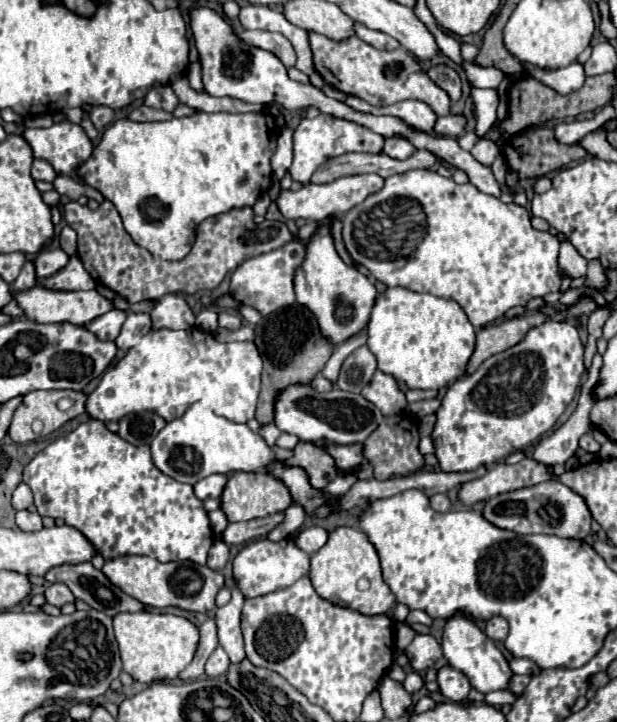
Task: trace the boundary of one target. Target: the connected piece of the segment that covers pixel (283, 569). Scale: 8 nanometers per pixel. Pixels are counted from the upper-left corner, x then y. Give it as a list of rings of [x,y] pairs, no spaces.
[[[257,538],[257,540],[251,540],[247,542],[239,554],[235,556],[233,560],[233,580],[235,580],[235,586],[241,590],[241,594],[245,598],[257,598],[257,596],[265,596],[265,594],[271,594],[271,592],[277,592],[277,590],[285,590],[289,588],[291,584],[295,584],[299,578],[307,576],[309,574],[309,554],[303,552],[297,544],[295,544],[295,538],[285,538],[281,542],[271,542],[267,538]]]

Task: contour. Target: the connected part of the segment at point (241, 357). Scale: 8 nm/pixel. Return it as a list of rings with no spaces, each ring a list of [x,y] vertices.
[[[187,328],[187,330],[151,330],[147,336],[141,338],[137,346],[133,346],[119,362],[115,362],[101,378],[99,386],[87,398],[87,412],[91,418],[101,422],[107,420],[121,420],[125,414],[151,410],[165,418],[167,422],[183,416],[183,412],[193,402],[209,404],[217,416],[235,422],[247,422],[247,416],[255,416],[259,386],[261,386],[261,370],[263,362],[259,350],[253,342],[219,342],[213,334],[201,328]]]

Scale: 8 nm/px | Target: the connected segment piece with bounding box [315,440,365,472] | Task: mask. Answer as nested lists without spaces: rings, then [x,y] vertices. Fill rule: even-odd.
[[[319,440],[315,442],[317,446],[325,448],[333,458],[335,458],[335,466],[337,470],[343,472],[353,472],[361,466],[365,454],[363,454],[363,444],[349,444],[349,446],[339,446],[335,442],[327,442],[327,440]]]

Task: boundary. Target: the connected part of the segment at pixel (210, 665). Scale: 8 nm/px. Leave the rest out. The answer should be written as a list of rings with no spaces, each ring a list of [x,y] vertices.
[[[217,646],[205,664],[205,674],[209,678],[217,678],[217,676],[227,674],[227,668],[229,668],[229,656],[221,646]]]

